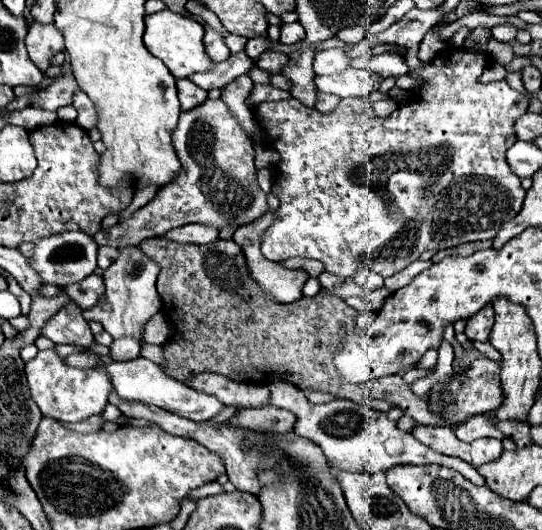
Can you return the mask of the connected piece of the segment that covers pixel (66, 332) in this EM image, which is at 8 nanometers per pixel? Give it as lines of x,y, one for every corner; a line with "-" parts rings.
75,302
65,304
65,308
61,308
61,312
57,312
57,316
43,326
41,334
55,344
77,344
87,348
93,342
89,324
81,316
81,308

